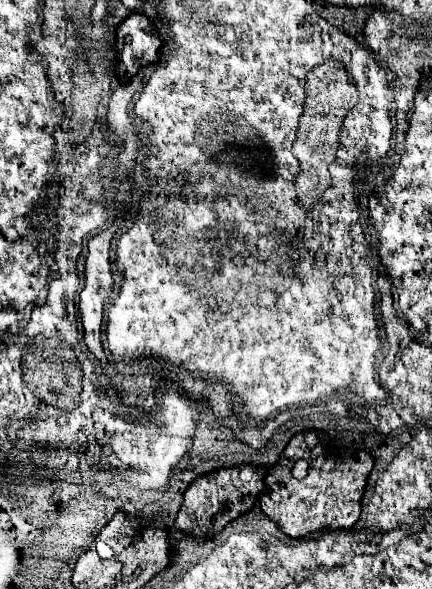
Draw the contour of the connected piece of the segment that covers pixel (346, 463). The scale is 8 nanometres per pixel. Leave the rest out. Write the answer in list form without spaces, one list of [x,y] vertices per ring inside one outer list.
[[[366,450],[346,454],[346,458],[334,460],[334,456],[318,456],[310,462],[308,476],[296,480],[290,474],[292,462],[282,456],[274,466],[266,470],[264,490],[260,496],[262,512],[278,524],[282,534],[290,538],[304,538],[314,530],[328,528],[350,528],[360,518],[360,498],[364,494],[366,476],[374,466],[374,458]]]

